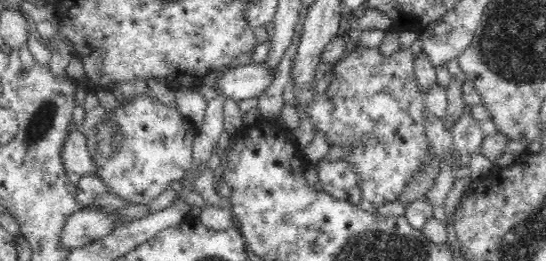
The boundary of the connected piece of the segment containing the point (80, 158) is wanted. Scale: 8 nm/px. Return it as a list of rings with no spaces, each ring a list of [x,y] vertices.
[[[74,128],[70,129],[64,141],[62,162],[64,162],[68,175],[74,178],[92,174],[96,176],[98,166],[94,164],[94,158],[88,152],[86,136]]]

